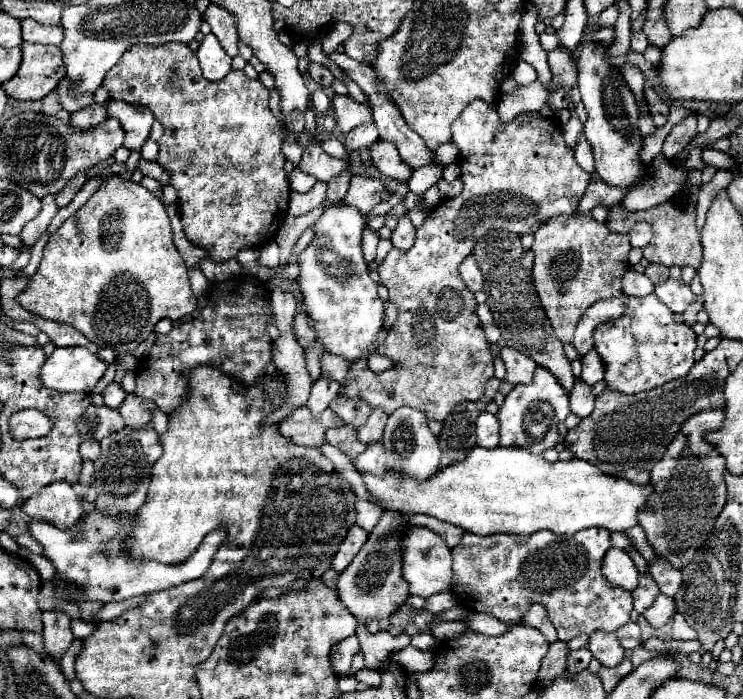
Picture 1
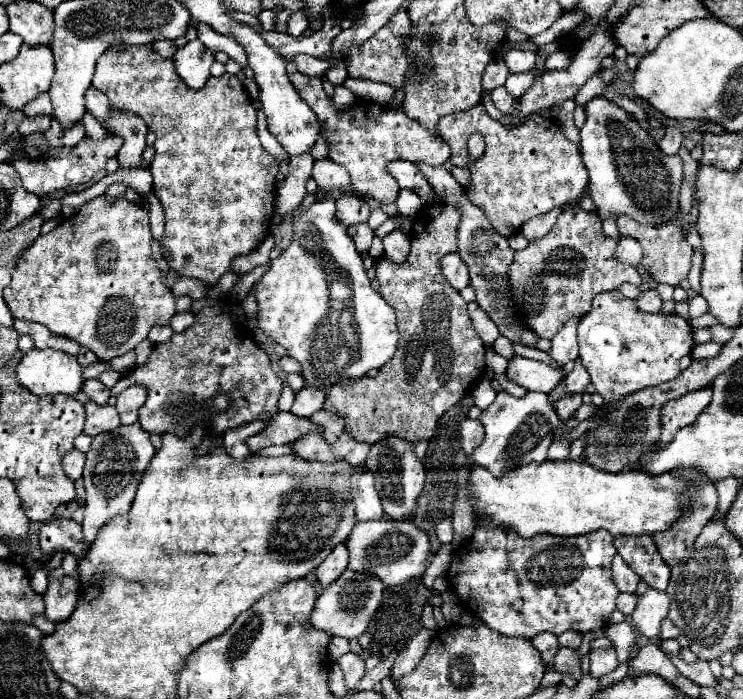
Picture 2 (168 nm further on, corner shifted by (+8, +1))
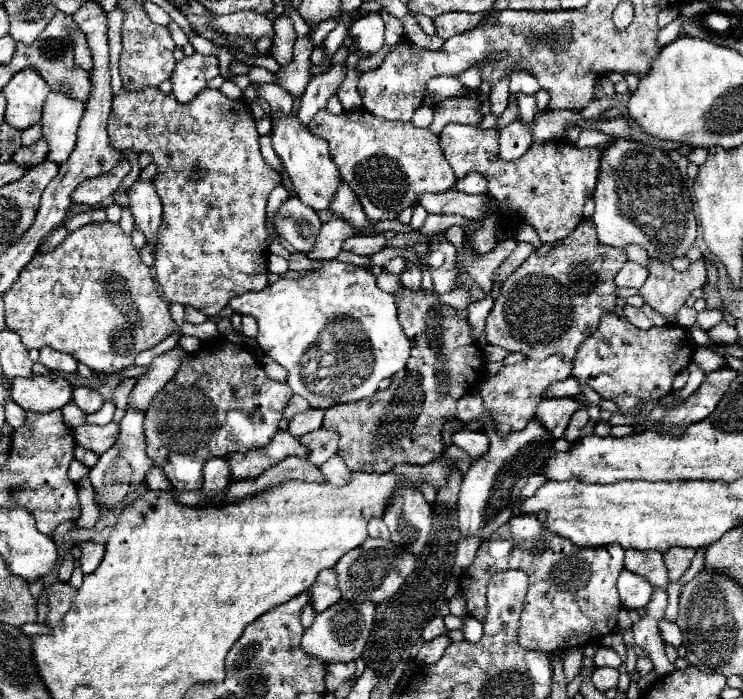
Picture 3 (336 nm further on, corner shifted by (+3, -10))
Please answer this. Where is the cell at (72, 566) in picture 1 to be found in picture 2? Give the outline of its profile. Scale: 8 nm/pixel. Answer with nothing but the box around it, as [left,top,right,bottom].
[62,551,78,575]

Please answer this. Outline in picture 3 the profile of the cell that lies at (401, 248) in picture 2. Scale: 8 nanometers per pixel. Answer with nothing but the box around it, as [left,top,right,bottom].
[401,262,421,292]

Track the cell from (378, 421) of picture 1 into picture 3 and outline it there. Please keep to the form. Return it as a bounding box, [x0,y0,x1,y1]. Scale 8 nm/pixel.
[321,456,351,486]

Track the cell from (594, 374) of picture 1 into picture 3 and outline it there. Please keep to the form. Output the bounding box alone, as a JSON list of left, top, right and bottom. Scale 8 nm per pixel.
[537,398,581,440]

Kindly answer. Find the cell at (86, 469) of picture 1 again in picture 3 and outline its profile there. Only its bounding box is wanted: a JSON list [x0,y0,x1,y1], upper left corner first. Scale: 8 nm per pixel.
[69,460,89,482]

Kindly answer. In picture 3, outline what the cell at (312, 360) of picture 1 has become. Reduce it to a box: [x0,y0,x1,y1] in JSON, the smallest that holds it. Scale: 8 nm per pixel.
[283,396,309,420]

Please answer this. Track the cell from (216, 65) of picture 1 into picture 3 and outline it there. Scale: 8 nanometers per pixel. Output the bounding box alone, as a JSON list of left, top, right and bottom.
[171,54,219,102]

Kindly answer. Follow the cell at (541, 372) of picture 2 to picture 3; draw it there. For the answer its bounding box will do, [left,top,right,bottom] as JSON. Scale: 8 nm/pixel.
[547,376,587,406]

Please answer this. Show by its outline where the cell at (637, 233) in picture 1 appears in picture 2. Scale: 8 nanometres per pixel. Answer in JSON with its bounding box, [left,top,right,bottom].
[616,237,642,265]

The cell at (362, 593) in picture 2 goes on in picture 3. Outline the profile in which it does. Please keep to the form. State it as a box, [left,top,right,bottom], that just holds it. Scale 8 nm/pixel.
[301,602,375,664]

